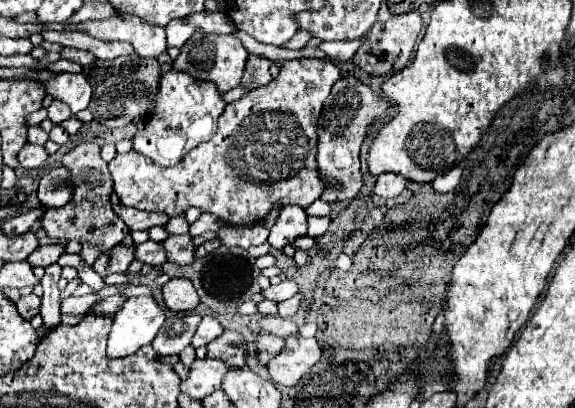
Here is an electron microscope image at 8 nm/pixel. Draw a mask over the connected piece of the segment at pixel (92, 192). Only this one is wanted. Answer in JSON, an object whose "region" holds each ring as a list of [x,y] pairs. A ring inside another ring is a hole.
{"region":[[[81,143],[73,147],[69,153],[65,153],[61,167],[71,171],[73,179],[73,199],[57,209],[45,209],[43,215],[39,217],[39,223],[43,231],[55,241],[55,243],[65,243],[65,241],[79,241],[81,243],[81,259],[87,267],[93,267],[97,257],[101,253],[107,253],[113,249],[113,245],[119,245],[121,239],[129,233],[129,227],[113,213],[109,195],[113,191],[113,181],[111,173],[107,169],[107,163],[99,155],[99,145],[95,143]]]}

